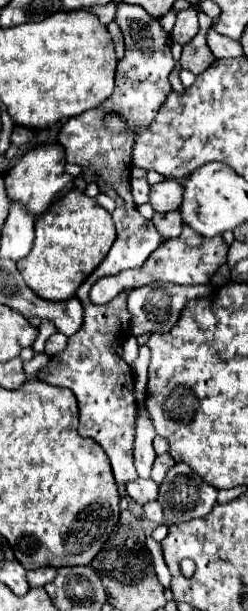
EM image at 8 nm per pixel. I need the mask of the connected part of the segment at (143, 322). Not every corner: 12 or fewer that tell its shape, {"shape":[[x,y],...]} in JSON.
{"shape":[[159,283],[127,299],[131,333],[171,331],[187,301],[213,285],[187,289]]}

